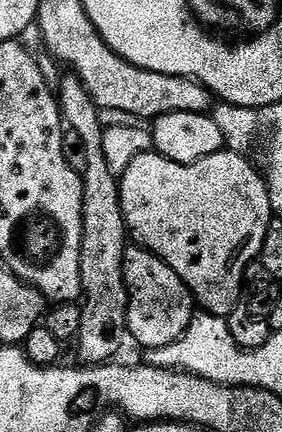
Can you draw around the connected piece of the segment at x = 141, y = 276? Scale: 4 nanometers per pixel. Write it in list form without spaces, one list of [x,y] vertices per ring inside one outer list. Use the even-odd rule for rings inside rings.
[[[138,244],[128,245],[126,252],[123,254],[123,279],[127,285],[127,316],[125,319],[126,333],[131,333],[131,338],[137,345],[143,346],[144,351],[156,350],[162,346],[167,346],[174,338],[183,333],[185,325],[184,319],[175,318],[175,313],[179,310],[179,305],[185,298],[185,287],[183,281],[153,252],[143,249]]]

